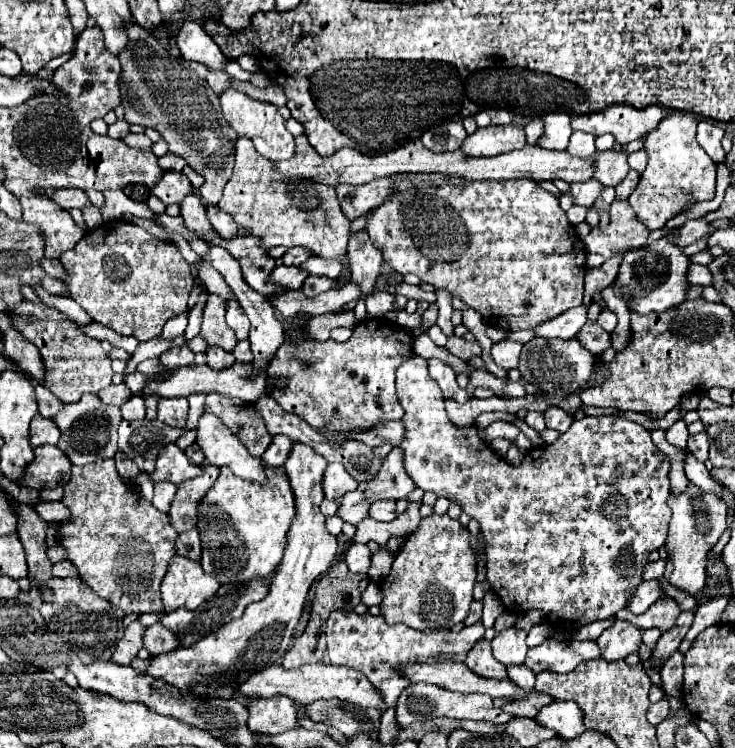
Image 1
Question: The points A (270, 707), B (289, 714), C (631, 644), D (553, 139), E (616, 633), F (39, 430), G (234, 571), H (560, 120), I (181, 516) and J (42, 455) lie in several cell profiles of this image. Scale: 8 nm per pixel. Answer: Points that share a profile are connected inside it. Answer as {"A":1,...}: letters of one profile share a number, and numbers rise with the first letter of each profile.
{"A":1,"B":1,"C":2,"D":3,"E":2,"F":4,"G":5,"H":3,"I":6,"J":7}

